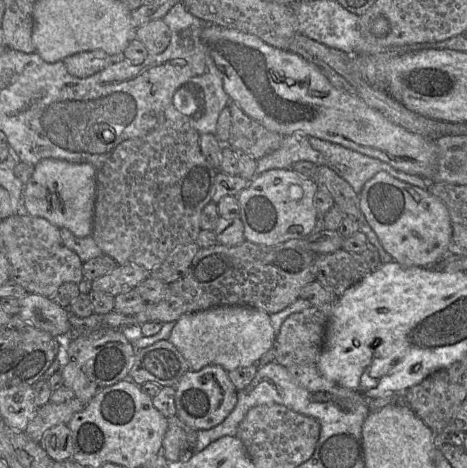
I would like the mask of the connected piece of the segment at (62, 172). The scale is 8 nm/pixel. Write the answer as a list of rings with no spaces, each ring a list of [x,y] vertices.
[[[53,158],[40,160],[34,166],[32,177],[24,185],[22,204],[25,213],[42,217],[58,228],[67,228],[78,238],[91,236],[96,199],[96,174],[97,169],[89,163],[71,163]]]

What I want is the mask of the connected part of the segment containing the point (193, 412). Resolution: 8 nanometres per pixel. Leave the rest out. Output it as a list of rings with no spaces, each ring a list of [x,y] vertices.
[[[219,365],[186,372],[175,386],[176,416],[196,431],[211,429],[222,423],[237,404],[238,390]]]

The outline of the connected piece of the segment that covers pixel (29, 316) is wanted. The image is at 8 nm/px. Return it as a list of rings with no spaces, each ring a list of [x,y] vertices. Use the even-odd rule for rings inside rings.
[[[28,293],[18,299],[20,311],[18,316],[33,327],[43,330],[54,337],[66,338],[71,329],[68,311],[53,300]]]

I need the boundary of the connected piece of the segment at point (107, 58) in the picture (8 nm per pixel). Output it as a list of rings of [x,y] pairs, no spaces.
[[[94,50],[67,56],[62,62],[71,75],[86,78],[123,59],[122,55],[109,55],[103,50]]]

